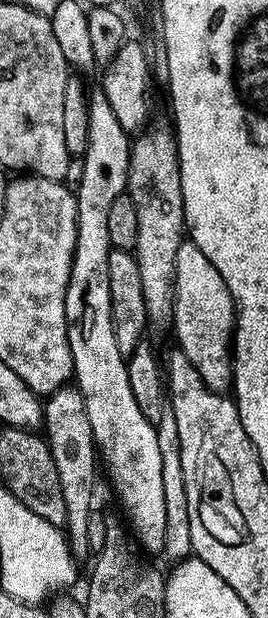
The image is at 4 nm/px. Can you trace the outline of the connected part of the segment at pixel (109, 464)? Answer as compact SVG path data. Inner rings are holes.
M101 90L88 93L88 109L90 110L90 146L86 146L83 159L82 184L75 190L78 206L78 238L74 246L74 258L70 270L70 282L66 290L66 326L70 338L70 354L74 358L75 387L86 398L86 414L90 414L90 426L94 430L94 442L102 468L108 471L108 480L124 507L123 515L128 515L131 535L135 543L145 553L163 553L166 542L166 501L162 491L162 454L158 450L158 434L155 424L151 424L138 410L138 402L134 402L134 393L130 391L130 378L126 357L118 350L118 342L114 342L114 322L110 314L110 254L113 247L110 242L109 215L116 199L125 195L128 187L128 167L132 146L130 134L122 128L114 114L113 107L107 102L106 94Z

